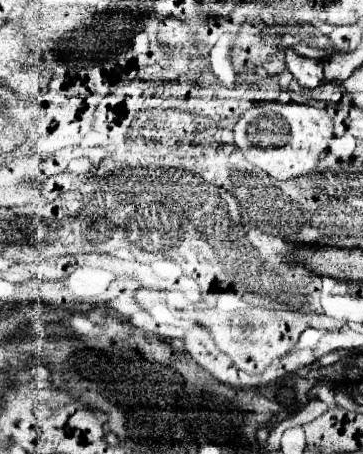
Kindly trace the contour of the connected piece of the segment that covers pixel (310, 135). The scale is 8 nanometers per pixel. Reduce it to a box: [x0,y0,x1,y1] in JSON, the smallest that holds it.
[235,101,333,179]

